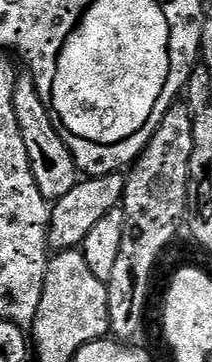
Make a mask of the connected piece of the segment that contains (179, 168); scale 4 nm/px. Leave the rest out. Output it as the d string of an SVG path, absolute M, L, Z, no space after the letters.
M176 101L169 113L161 121L157 133L149 141L133 166L126 172L127 184L123 190L123 216L125 216L125 233L121 233L121 250L117 253L117 262L113 265L113 277L107 283L109 297L110 334L119 341L131 341L143 327L143 314L147 311L147 294L151 291L151 274L155 271L155 262L163 255L163 250L175 239L179 231L179 222L184 222L188 214L187 186L190 183L190 158L193 155L194 118L186 102Z

